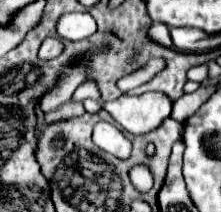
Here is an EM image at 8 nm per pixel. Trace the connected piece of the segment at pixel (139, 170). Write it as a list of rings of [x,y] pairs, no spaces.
[[[134,165],[130,171],[130,181],[132,185],[140,191],[140,193],[148,193],[154,185],[154,177],[152,177],[152,171],[146,167],[146,165]]]

